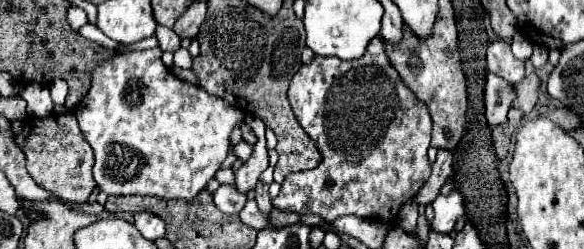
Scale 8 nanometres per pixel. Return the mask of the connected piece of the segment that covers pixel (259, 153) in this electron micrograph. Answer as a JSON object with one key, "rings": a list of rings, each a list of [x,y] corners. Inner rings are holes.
{"rings":[[[247,115],[245,119],[257,135],[257,143],[255,143],[253,155],[235,171],[235,185],[241,193],[251,191],[257,185],[259,175],[269,167],[269,155],[267,155],[267,147],[265,147],[265,123],[263,123],[263,119],[257,119],[253,115]]]}

